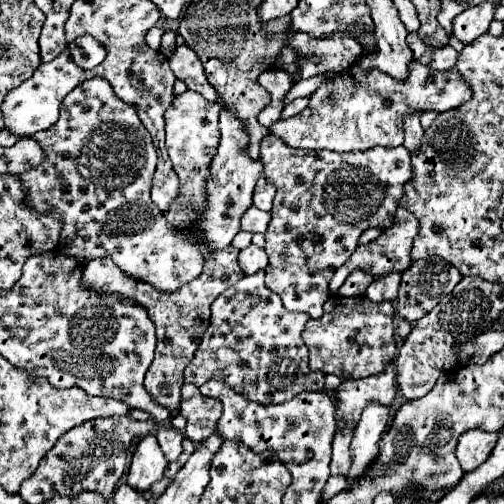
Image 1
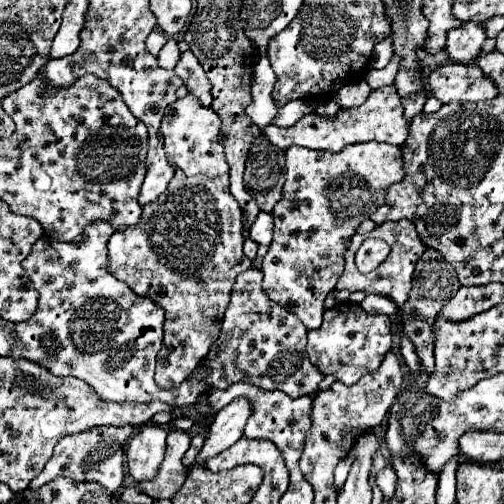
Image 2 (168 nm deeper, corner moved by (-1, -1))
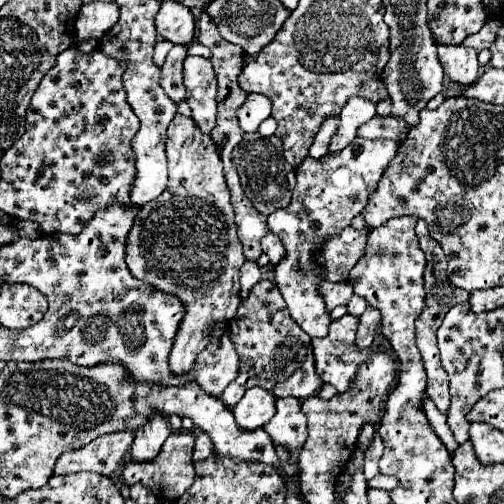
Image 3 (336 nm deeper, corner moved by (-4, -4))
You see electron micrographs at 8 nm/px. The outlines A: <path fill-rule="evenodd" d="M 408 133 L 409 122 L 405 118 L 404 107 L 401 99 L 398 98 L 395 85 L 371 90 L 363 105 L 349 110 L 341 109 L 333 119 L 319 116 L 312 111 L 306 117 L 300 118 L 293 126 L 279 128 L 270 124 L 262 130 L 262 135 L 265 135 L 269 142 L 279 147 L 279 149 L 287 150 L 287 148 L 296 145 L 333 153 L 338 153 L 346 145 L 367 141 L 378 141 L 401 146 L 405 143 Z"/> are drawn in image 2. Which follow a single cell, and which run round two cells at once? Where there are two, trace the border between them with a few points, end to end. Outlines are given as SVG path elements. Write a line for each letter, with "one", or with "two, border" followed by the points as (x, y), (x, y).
A: one

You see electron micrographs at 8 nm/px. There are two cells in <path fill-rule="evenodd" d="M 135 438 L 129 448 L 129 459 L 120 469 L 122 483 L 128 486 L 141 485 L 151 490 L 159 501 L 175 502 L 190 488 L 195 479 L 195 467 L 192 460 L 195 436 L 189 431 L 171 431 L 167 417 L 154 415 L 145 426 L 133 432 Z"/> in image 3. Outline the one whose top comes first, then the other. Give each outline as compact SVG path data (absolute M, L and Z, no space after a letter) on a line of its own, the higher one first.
M156 414L145 426L135 430L133 434L135 438L129 448L129 460L143 465L152 462L158 454L161 454L162 446L172 431L167 417Z
M172 431L162 446L161 454L158 454L152 462L139 465L137 462L126 460L119 472L119 476L122 474L124 478L121 482L128 486L145 486L159 498L159 501L175 502L194 482L195 462L192 460L194 446L195 436L189 431Z

